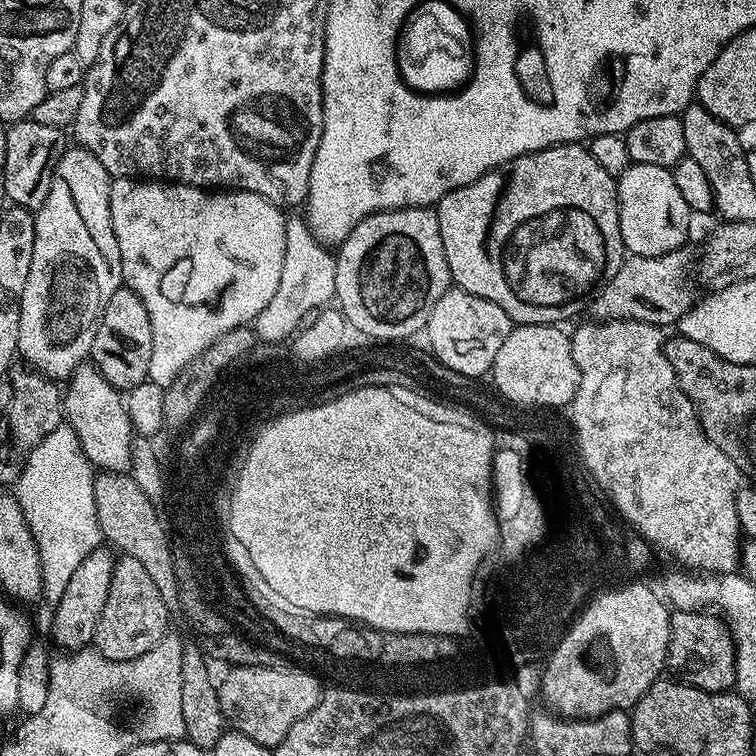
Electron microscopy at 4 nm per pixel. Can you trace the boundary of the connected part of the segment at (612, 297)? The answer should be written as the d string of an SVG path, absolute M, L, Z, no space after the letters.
M687 247L676 248L661 256L625 255L618 274L606 282L602 294L593 298L590 312L597 321L601 320L641 320L647 324L661 326L679 325L682 314L686 314L698 299L696 284L688 280L688 267L692 256Z

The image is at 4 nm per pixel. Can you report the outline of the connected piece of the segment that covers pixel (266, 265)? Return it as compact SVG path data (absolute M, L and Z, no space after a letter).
M118 176L112 180L110 186L110 222L114 226L114 238L118 238L118 254L122 262L123 283L131 288L138 298L142 298L142 306L146 306L146 314L150 314L150 330L154 338L154 346L150 354L150 370L148 380L166 389L174 378L187 364L194 362L202 350L206 350L222 334L226 334L235 328L242 328L251 325L262 310L274 298L278 290L278 282L282 278L282 262L286 258L286 226L284 221L285 213L276 205L270 203L253 192L238 192L235 190L205 190L194 188L191 184L173 184L161 182L151 178L133 178L131 176Z

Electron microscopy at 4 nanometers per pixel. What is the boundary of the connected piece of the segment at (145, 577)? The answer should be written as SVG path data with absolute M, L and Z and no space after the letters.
M121 555L110 578L110 594L102 606L94 637L95 651L111 660L133 660L150 650L169 631L170 617L149 571L136 558Z

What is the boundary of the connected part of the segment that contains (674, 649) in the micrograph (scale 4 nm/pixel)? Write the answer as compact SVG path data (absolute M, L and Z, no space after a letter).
M673 611L667 667L670 672L672 668L671 675L681 684L689 684L698 690L706 690L707 692L729 691L736 682L736 643L732 640L732 631L719 615L713 614L711 611Z

